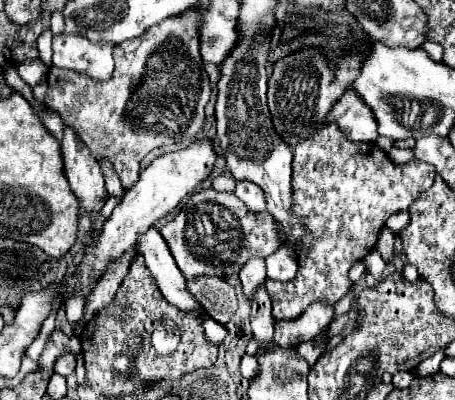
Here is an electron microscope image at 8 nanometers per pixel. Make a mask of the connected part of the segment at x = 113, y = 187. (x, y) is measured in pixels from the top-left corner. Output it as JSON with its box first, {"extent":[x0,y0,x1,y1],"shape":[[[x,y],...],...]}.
{"extent":[101,160,125,198],"shape":[[[103,160],[103,162],[101,162],[101,170],[103,170],[103,174],[105,174],[105,186],[107,186],[109,196],[119,198],[119,194],[123,194],[125,190],[121,188],[121,180],[119,180],[119,176],[115,174],[115,170],[113,170],[111,162]]]}

